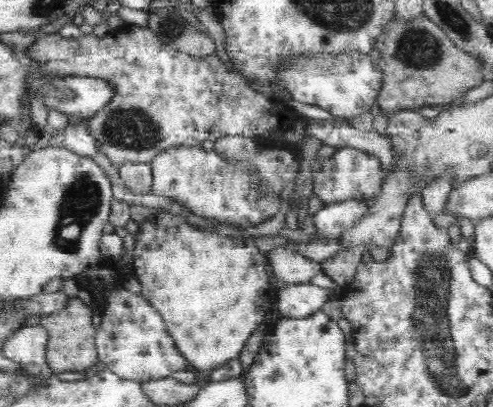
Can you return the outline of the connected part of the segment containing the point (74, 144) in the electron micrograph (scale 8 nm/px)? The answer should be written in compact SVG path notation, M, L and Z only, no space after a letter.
M82 120L81 124L75 126L69 124L65 129L59 130L59 133L46 143L65 147L80 154L81 157L92 158L100 152L100 148L88 128L89 120Z

